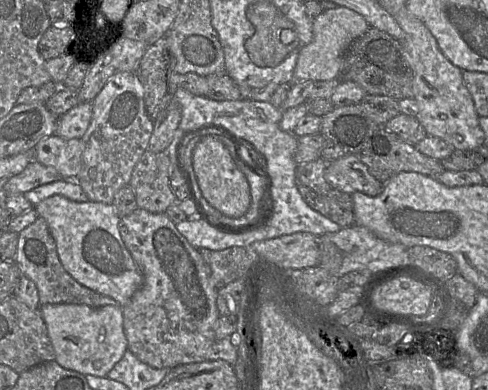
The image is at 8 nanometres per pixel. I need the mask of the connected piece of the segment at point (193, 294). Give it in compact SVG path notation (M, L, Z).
M137 208L130 215L120 218L119 232L142 275L140 288L122 307L128 349L140 361L156 369L172 369L183 364L205 361L207 350L216 341L214 324L220 316L216 305L218 289L209 265L165 213L151 213Z

